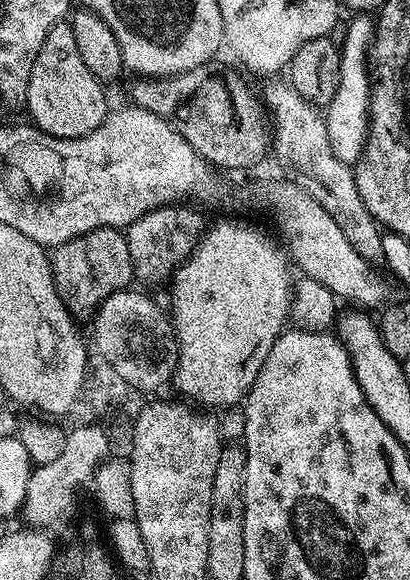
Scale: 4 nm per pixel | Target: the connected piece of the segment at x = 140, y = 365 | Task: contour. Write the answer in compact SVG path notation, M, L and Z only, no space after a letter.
M128 289L126 291L114 291L112 295L109 297L105 297L103 302L99 304L98 307L95 308L93 312L93 318L95 318L95 343L93 339L93 347L99 350L99 355L104 359L103 363L106 364L108 368L114 374L122 379L130 387L135 387L136 390L142 393L148 393L148 391L155 391L158 387L163 387L172 382L173 374L175 372L175 361L179 356L179 347L175 344L175 328L171 325L171 320L169 318L168 312L166 310L163 311L158 307L157 304L154 303L153 300L150 299L147 295L142 295L141 292L135 291L136 289Z

